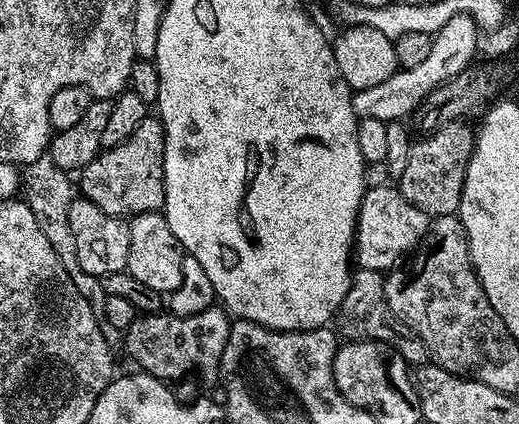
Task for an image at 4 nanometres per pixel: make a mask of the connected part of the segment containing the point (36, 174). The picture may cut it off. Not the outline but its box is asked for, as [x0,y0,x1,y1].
[21,154,107,321]

